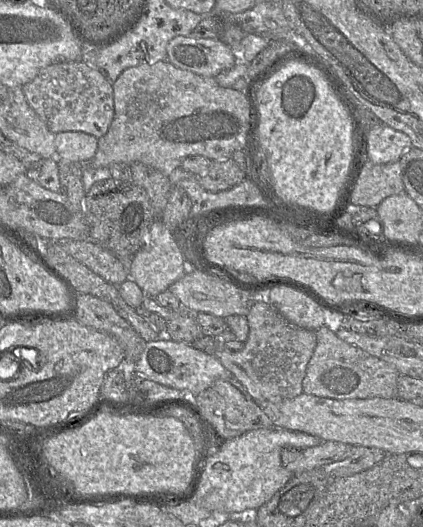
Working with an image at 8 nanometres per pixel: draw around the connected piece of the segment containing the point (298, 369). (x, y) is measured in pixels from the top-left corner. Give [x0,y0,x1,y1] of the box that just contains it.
[214,301,317,405]

